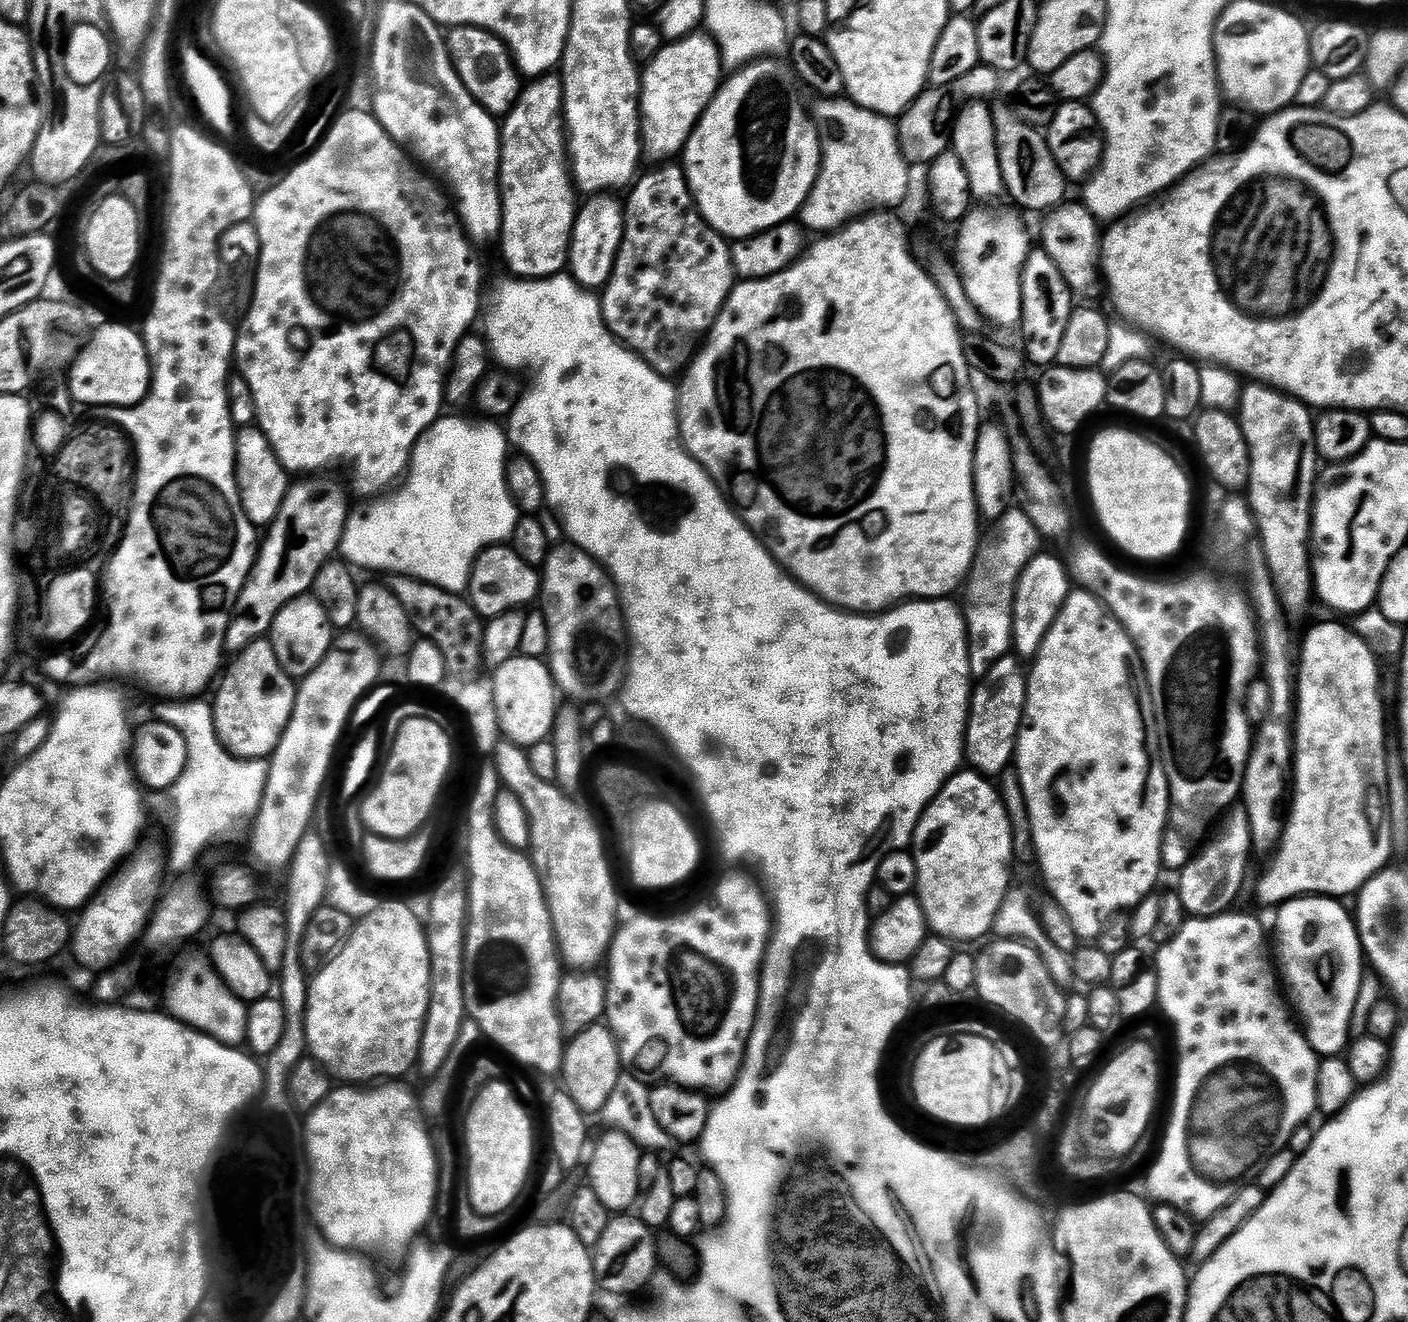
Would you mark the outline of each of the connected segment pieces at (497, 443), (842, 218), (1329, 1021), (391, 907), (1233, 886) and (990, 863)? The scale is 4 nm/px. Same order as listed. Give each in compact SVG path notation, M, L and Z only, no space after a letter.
M445 415L443 418L434 421L434 423L420 435L420 440L412 448L412 458L408 462L408 471L403 477L402 483L395 490L392 490L397 490L397 492L389 491L387 494L384 494L389 494L389 496L381 495L379 498L376 498L381 498L381 500L376 500L373 502L373 504L366 505L364 508L364 512L353 511L351 515L349 515L348 525L344 527L344 536L340 540L339 551L342 553L343 559L347 561L347 563L351 565L353 569L361 570L360 568L369 568L369 570L372 572L388 572L387 574L391 574L392 576L409 576L411 580L421 580L423 584L433 584L434 586L438 586L439 588L441 588L442 590L446 590L447 592L455 592L457 594L460 594L463 593L468 587L468 579L472 577L472 564L476 560L477 556L479 556L480 553L484 551L484 549L492 547L493 544L504 544L505 542L511 541L512 531L515 530L516 522L518 519L518 509L516 507L516 503L514 503L512 500L512 495L510 494L510 490L508 489L508 483L506 482L506 470L508 469L508 462L510 459L510 441L506 435L505 429L501 427L501 425L499 428L499 426L496 425L499 423L496 422L484 422L488 424L475 424L475 422L472 420L459 420L459 418L456 416L447 416L448 415Z
M824 98L814 112L814 123L822 141L820 173L812 187L804 207L800 209L799 219L804 219L803 227L809 233L832 234L843 229L853 220L875 213L877 210L899 209L902 198L906 198L909 163L900 152L900 140L896 137L896 124L889 117L879 116L865 108L859 108L847 98Z
M1304 896L1288 901L1277 911L1274 960L1302 1031L1320 1058L1340 1056L1349 1047L1351 1015L1354 1014L1359 984L1366 973L1366 957L1364 949L1360 947L1360 934L1356 930L1355 919L1349 909L1347 912L1341 904L1333 897Z
M388 900L385 904L377 903L372 912L355 921L348 941L337 952L332 953L324 966L325 968L316 977L314 975L311 977L308 985L308 1005L305 1008L307 1051L340 1082L380 1082L385 1078L400 1078L396 1076L406 1075L411 1068L413 1071L417 1067L420 1056L420 1039L423 1036L428 1004L431 1002L431 951L428 949L428 934L425 925L416 917L415 910L400 900Z
M1244 807L1229 808L1219 828L1220 833L1212 841L1209 839L1193 855L1191 862L1178 872L1180 876L1178 891L1182 898L1182 906L1185 913L1192 918L1218 916L1229 911L1235 905L1232 903L1235 902L1236 895L1239 894L1240 887L1244 884L1244 875L1248 872L1248 856L1250 857L1252 852L1252 835Z
M961 770L951 776L920 816L910 851L918 868L915 897L922 906L929 929L949 942L980 940L992 932L992 923L1010 891L1008 863L1013 863L1010 818L999 787L978 772Z

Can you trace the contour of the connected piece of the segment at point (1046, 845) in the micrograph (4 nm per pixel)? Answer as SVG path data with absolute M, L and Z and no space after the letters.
M1072 590L1069 591L1066 602L1060 608L1059 614L1056 616L1056 620L1050 626L1050 630L1046 634L1046 638L1042 642L1042 646L1038 650L1038 654L1031 661L1030 671L1027 673L1028 678L1028 689L1026 690L1026 700L1024 702L1024 721L1020 725L1020 733L1016 736L1016 753L1014 755L1014 769L1017 774L1017 778L1020 780L1022 794L1025 796L1025 804L1028 807L1029 822L1032 827L1032 838L1033 846L1036 849L1036 858L1035 863L1040 866L1040 872L1044 875L1044 884L1048 887L1048 892L1051 899L1062 911L1065 912L1066 918L1069 919L1070 925L1072 925L1073 930L1076 932L1076 935L1079 936L1079 939L1084 942L1092 942L1099 937L1099 934L1102 929L1104 929L1104 924L1108 919L1114 915L1123 913L1125 910L1135 909L1136 905L1140 903L1141 900L1144 900L1148 895L1153 891L1152 888L1156 884L1156 879L1159 878L1160 872L1162 873L1162 865L1160 863L1160 844L1164 841L1164 830L1168 827L1168 810L1170 807L1170 801L1168 798L1168 789L1167 787L1161 786L1157 792L1152 792L1148 796L1148 779L1151 778L1152 772L1148 769L1148 752L1150 756L1150 744L1144 741L1144 724L1146 728L1146 716L1140 713L1140 704L1142 708L1142 700L1136 697L1136 688L1132 685L1132 660L1134 664L1134 645L1132 639L1128 637L1128 631L1120 625L1115 618L1113 618L1112 613L1108 611L1108 607L1104 605L1103 602L1096 597L1092 592L1085 592L1083 590Z

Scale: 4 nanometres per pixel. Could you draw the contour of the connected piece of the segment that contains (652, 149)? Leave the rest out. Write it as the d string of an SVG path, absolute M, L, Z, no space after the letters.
M693 34L661 47L660 53L643 69L640 82L642 148L647 155L649 152L652 156L672 156L683 149L701 114L716 97L722 83L719 72L720 49L707 35Z

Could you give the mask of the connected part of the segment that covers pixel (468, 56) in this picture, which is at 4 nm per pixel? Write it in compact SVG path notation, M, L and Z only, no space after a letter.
M456 26L447 33L446 43L448 55L452 57L452 65L460 75L466 90L480 103L487 112L507 114L511 112L521 91L521 77L514 63L514 57L505 41L499 36L485 32L482 28Z

